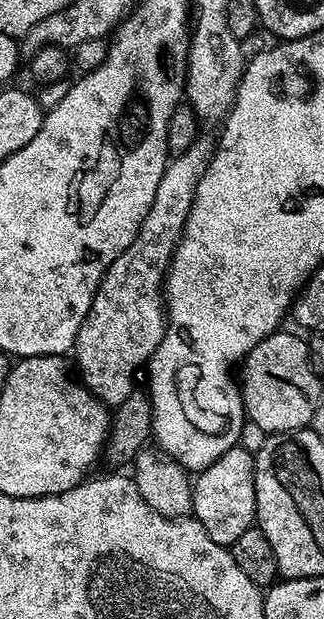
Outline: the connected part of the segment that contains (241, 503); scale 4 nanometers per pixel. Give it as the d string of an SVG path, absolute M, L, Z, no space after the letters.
M238 446L227 450L215 462L211 462L211 466L196 473L193 480L192 515L217 544L232 546L243 530L254 527L257 514L254 459L254 453Z

